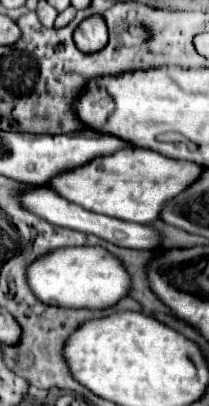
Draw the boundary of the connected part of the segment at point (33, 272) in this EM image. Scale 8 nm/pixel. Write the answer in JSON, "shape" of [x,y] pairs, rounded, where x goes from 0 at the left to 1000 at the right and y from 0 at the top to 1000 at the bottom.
{"shape":[[[273,611],[129,655],[129,700],[206,749],[311,759],[522,759],[617,719],[627,690],[589,650],[502,611]]]}

